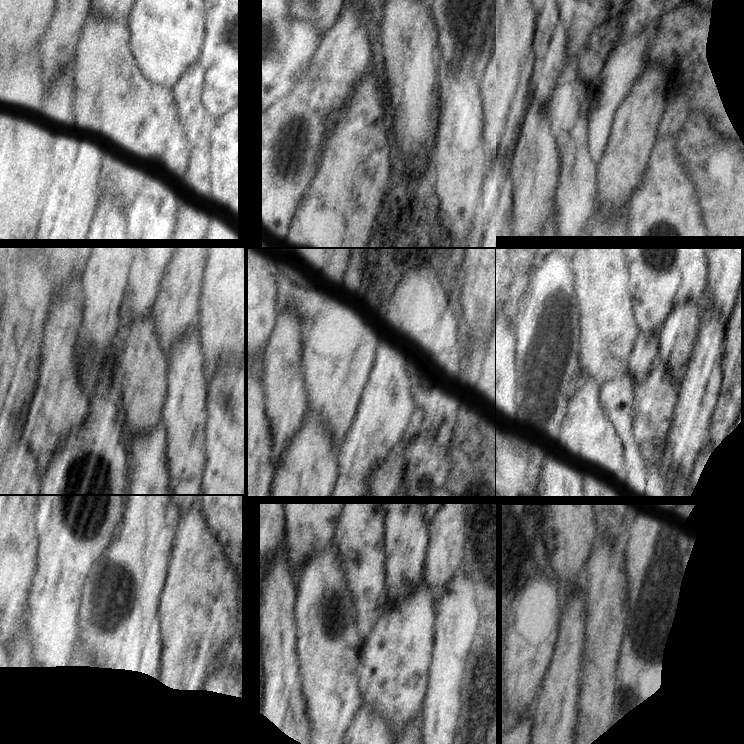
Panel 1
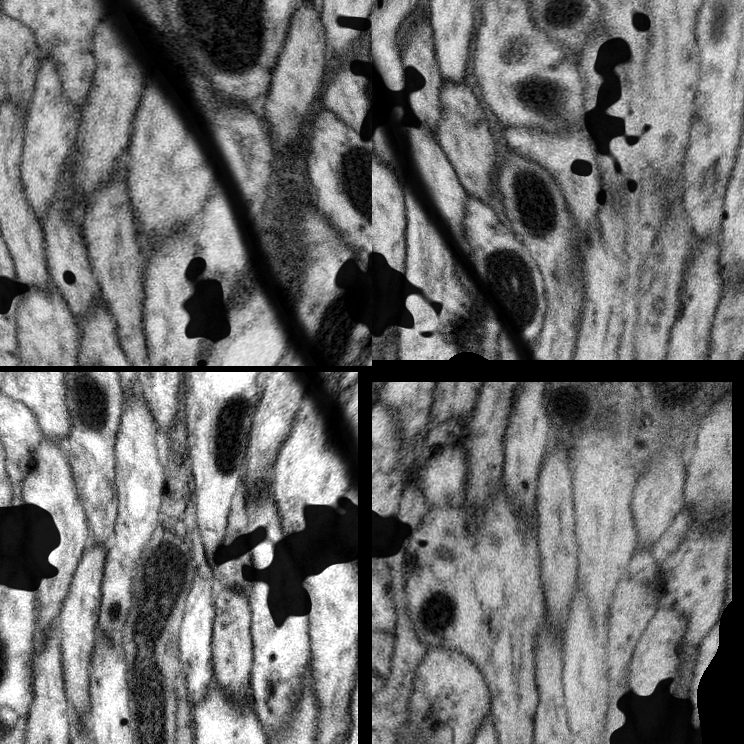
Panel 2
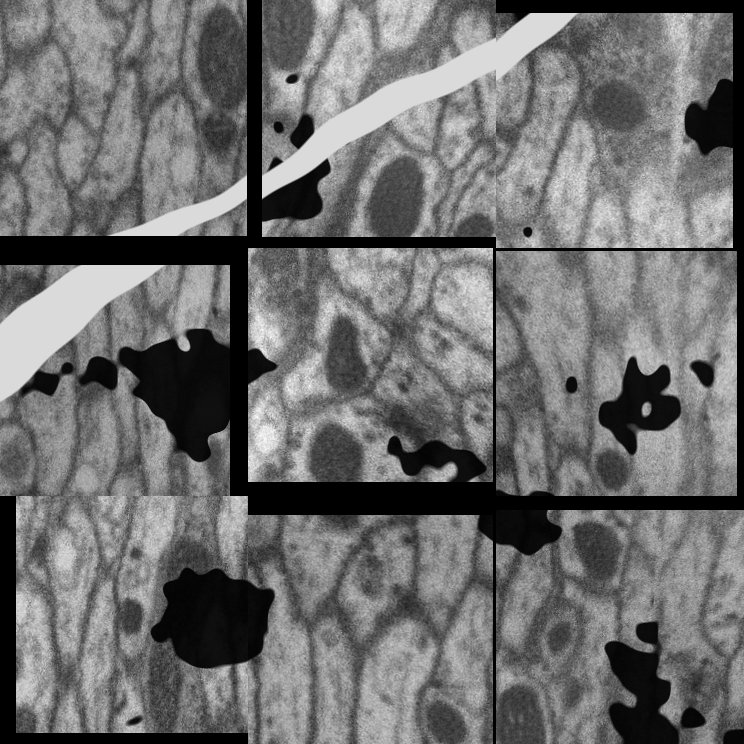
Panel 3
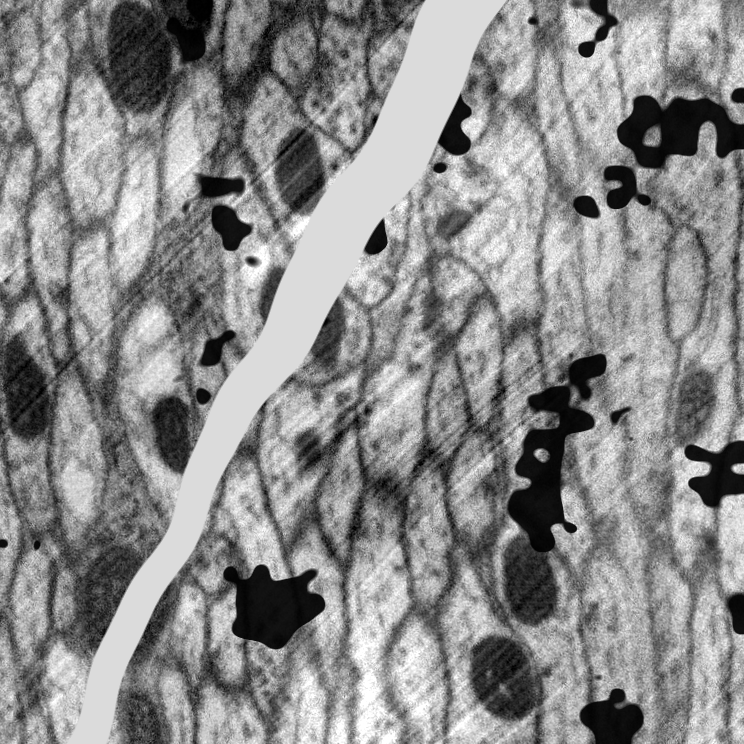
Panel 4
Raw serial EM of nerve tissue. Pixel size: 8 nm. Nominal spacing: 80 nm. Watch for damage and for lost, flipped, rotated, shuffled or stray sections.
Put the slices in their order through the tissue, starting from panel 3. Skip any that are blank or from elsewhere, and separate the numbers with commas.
3, 2, 4, 1

